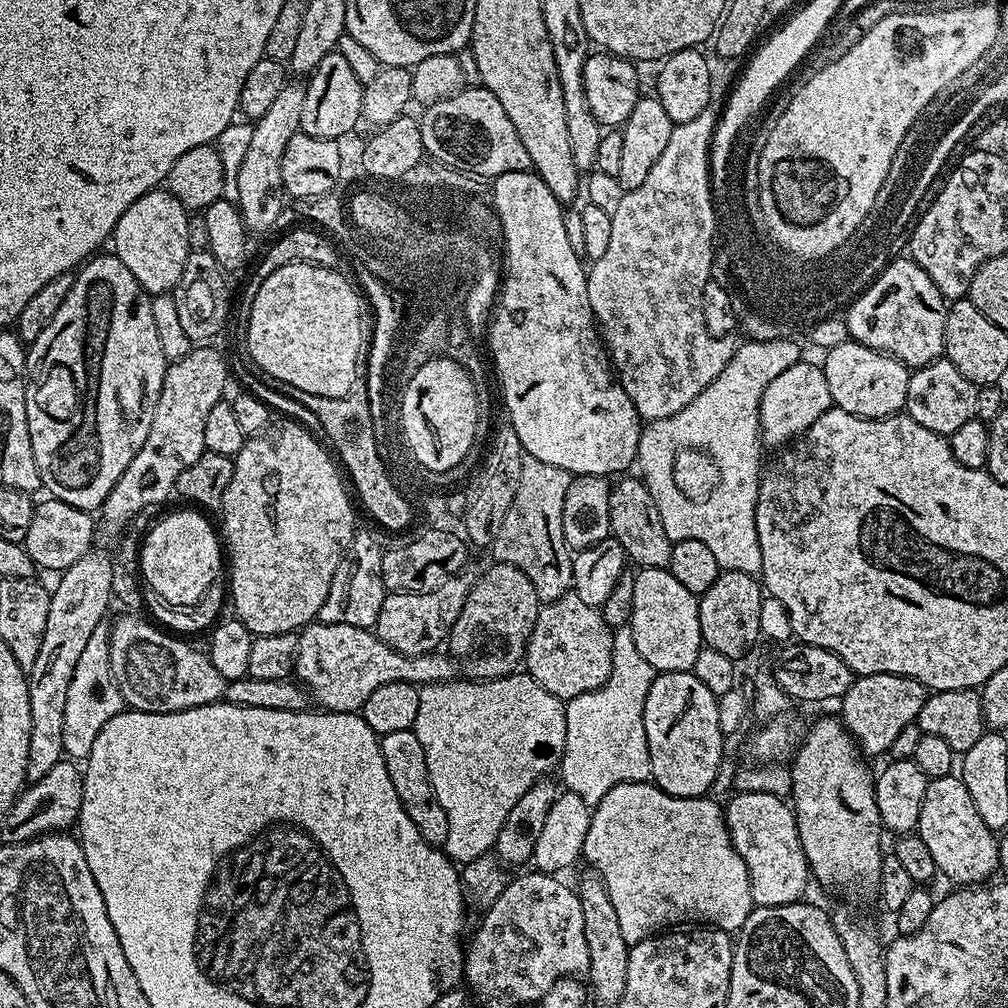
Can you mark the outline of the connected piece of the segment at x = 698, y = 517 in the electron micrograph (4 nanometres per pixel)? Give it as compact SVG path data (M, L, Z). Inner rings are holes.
M781 338L770 341L749 339L748 344L742 345L741 348L739 345L733 351L730 362L726 362L722 374L718 374L718 378L714 378L714 382L710 382L710 386L706 386L706 390L702 390L702 394L698 394L698 398L694 398L694 402L690 402L690 406L678 410L678 414L670 414L670 418L649 420L640 430L640 441L636 451L638 469L640 468L641 472L639 475L648 485L650 494L654 498L654 506L658 506L658 514L662 514L662 527L666 530L666 538L670 538L673 542L677 540L703 542L713 552L714 559L718 561L718 566L726 572L745 572L751 576L756 576L762 570L762 546L758 546L758 526L756 525L756 503L758 502L758 490L762 475L762 460L760 464L760 448L762 449L760 403L764 391L770 386L770 382L774 382L774 378L778 378L778 374L782 374L782 370L790 370L790 366L801 363L802 356L800 356L799 346L788 339Z

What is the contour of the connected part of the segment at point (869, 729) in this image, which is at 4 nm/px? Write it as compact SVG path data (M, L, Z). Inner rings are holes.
M870 674L856 676L843 699L839 701L839 715L863 755L868 758L880 756L891 749L894 738L905 726L910 726L918 718L918 710L922 710L926 689L917 680L898 674Z

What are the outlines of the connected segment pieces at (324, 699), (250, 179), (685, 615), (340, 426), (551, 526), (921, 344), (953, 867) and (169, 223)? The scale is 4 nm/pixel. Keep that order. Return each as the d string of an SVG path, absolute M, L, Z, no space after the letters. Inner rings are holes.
M313 622L298 632L295 679L315 703L316 700L320 703L317 705L321 709L329 712L359 713L366 698L370 698L378 686L386 686L386 682L406 682L417 686L442 684L453 679L457 672L451 655L443 651L407 656L379 640L375 631L367 628Z
M289 79L274 98L274 103L252 124L253 138L247 147L246 156L238 169L235 205L244 219L245 229L253 233L264 232L276 224L280 211L284 208L286 193L282 182L282 154L286 142L300 131L302 102L306 102L306 87L296 80Z
M642 568L635 573L634 610L631 611L628 627L634 635L634 643L642 658L649 662L657 673L691 671L704 644L701 638L701 623L698 620L699 609L699 597L687 590L667 568Z
M257 371L255 375L259 382L264 382L266 386L270 386L270 389L274 390L275 393L284 394L287 398L292 398L295 402L300 402L302 406L306 406L307 410L310 410L321 422L322 430L325 435L330 436L333 432L335 436L334 440L337 443L337 454L335 452L335 455L338 457L339 463L342 465L343 471L346 473L347 479L350 481L354 492L354 487L356 487L356 492L360 495L360 500L364 503L365 510L368 511L382 527L389 528L390 533L398 533L398 531L402 529L401 525L404 524L405 520L408 520L408 508L405 508L403 500L400 500L399 496L396 496L395 492L392 492L392 488L389 488L388 480L385 480L380 469L382 458L378 454L378 446L374 442L374 422L370 422L370 402L368 401L367 387L365 387L363 383L358 382L356 392L353 392L351 399L348 400L343 396L339 396L338 398L326 398L318 394L306 394L306 390L298 390L298 386L290 386L290 382L278 382L278 378L270 378L262 371Z
M525 454L514 502L510 502L510 510L506 510L506 518L502 518L502 526L498 526L498 534L490 545L491 559L498 564L518 566L534 582L534 590L544 604L562 598L572 586L573 553L562 534L562 502L566 502L572 478L572 473Z
M911 258L891 261L881 276L846 308L848 334L857 344L887 352L909 370L926 366L944 356L948 304L930 282L930 274Z
M959 775L943 776L929 780L926 798L922 798L922 814L916 823L916 832L926 842L936 863L936 871L942 877L953 880L956 886L976 886L992 871L999 869L998 836L989 830L986 822L974 807L970 790L961 782Z
M153 190L142 194L118 218L110 237L114 255L138 278L138 282L149 294L168 294L182 278L182 266L189 254L186 226L190 212L166 190Z

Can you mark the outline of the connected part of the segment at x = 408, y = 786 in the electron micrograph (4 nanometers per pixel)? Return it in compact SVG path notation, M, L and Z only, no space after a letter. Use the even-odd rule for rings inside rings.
M412 728L394 730L394 734L380 737L382 758L386 762L386 774L390 774L390 782L394 782L394 791L398 794L398 802L410 814L410 822L418 826L418 834L426 838L426 842L442 846L446 842L446 810L438 806L438 798L434 794L434 786L430 782L430 774L426 770L426 754L422 750L422 742L418 742Z

